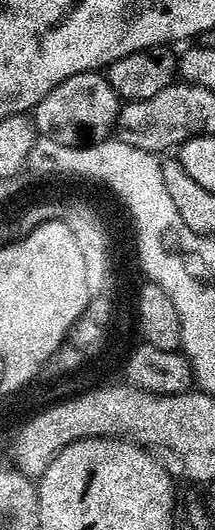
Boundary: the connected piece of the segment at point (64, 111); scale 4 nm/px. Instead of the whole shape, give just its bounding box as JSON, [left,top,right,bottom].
[32,70,120,147]

